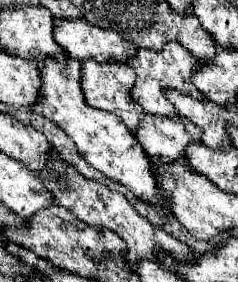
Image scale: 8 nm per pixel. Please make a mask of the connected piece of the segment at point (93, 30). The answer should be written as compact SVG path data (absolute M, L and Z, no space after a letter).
M85 19L57 21L55 39L71 59L81 63L87 59L95 59L97 63L125 63L137 55L133 43L115 31L93 27Z

